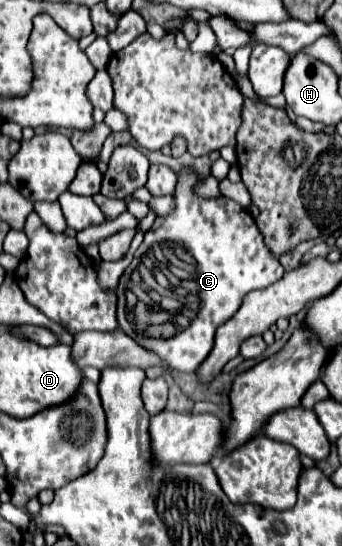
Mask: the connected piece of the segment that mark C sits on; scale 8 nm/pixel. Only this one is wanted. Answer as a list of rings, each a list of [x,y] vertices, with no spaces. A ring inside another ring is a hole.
[[[183,171],[183,173],[179,173],[179,183],[177,183],[177,189],[175,189],[175,193],[173,193],[173,197],[175,197],[175,203],[177,203],[177,207],[175,207],[175,211],[171,213],[171,215],[167,215],[167,217],[157,217],[155,219],[155,223],[153,223],[153,227],[145,233],[145,239],[143,239],[143,243],[139,245],[139,249],[135,251],[135,255],[133,255],[133,261],[131,261],[131,265],[123,271],[123,275],[121,275],[121,279],[119,279],[119,285],[117,285],[117,319],[119,319],[119,327],[131,337],[131,339],[137,339],[137,343],[141,343],[141,347],[145,347],[145,349],[149,349],[149,351],[153,351],[159,359],[163,359],[165,361],[165,365],[171,369],[171,371],[181,371],[181,373],[191,373],[193,369],[197,369],[197,365],[209,355],[209,351],[211,351],[211,347],[213,347],[213,337],[215,337],[215,329],[221,325],[221,323],[225,323],[237,309],[239,309],[239,305],[241,305],[241,301],[243,301],[243,297],[249,293],[249,291],[253,291],[253,289],[265,289],[265,287],[269,287],[269,285],[273,285],[275,281],[279,281],[283,275],[285,275],[285,269],[283,269],[283,265],[281,265],[281,261],[265,247],[265,243],[263,243],[263,235],[261,235],[261,231],[257,229],[257,225],[255,225],[255,221],[253,221],[253,217],[249,215],[249,211],[245,211],[239,203],[235,203],[235,201],[231,201],[231,199],[227,199],[227,197],[223,197],[223,195],[219,195],[219,197],[213,197],[213,199],[201,199],[201,197],[197,197],[195,193],[193,193],[193,185],[197,183],[197,179],[189,173],[189,171]],[[155,271],[161,271],[165,277],[167,277],[167,281],[169,281],[169,289],[167,289],[167,295],[163,295],[163,287],[161,287],[161,293],[159,293],[159,297],[161,299],[157,299],[157,303],[145,303],[145,301],[141,301],[141,299],[133,299],[133,295],[147,295],[147,293],[157,293],[155,291],[155,287],[147,287],[149,283],[157,283],[157,279],[155,279]],[[129,301],[141,301],[141,305],[143,305],[143,313],[141,313],[141,319],[129,319],[129,313],[131,313],[131,303]]]

